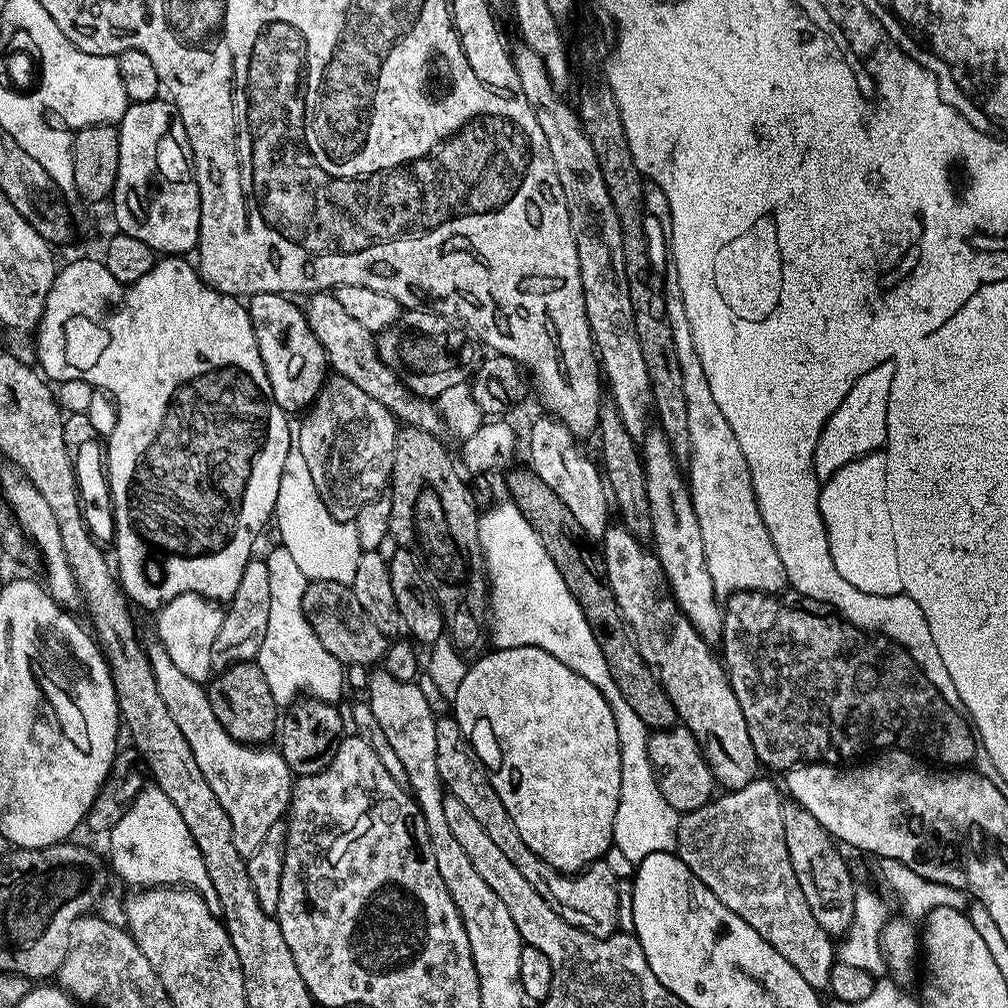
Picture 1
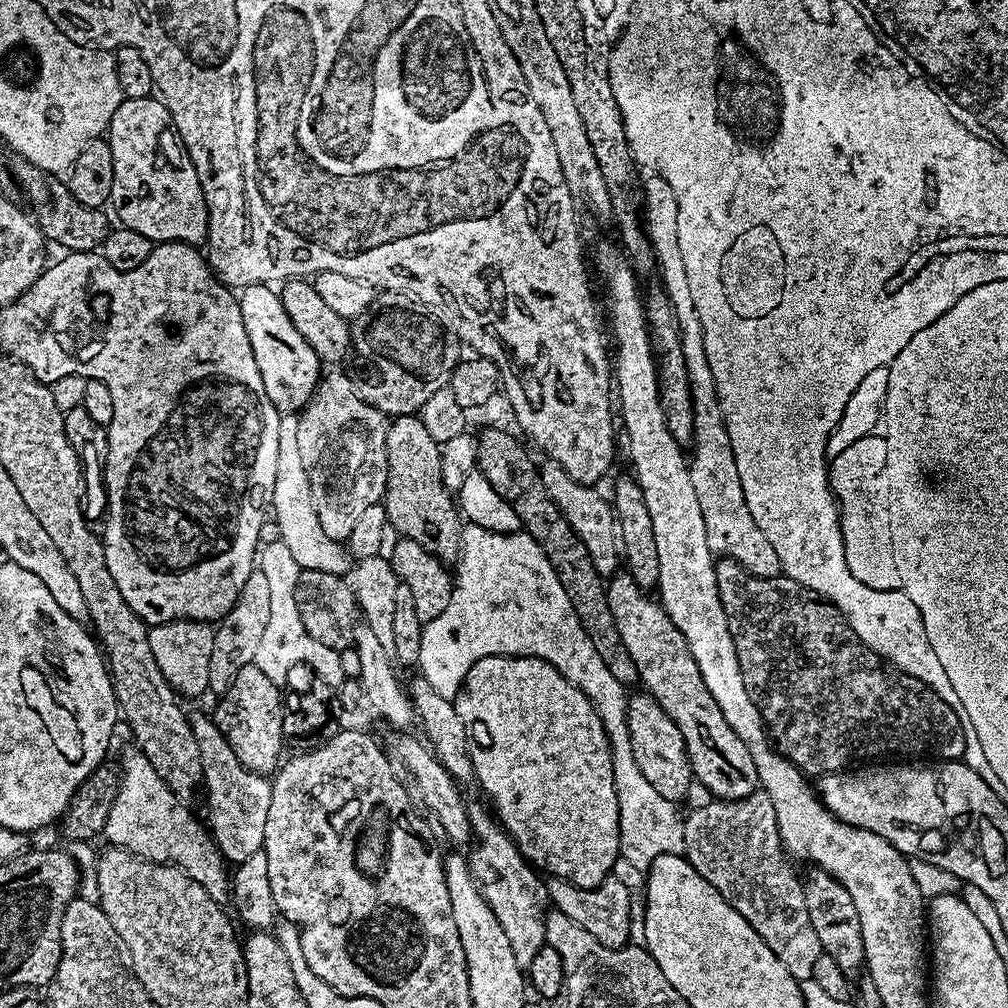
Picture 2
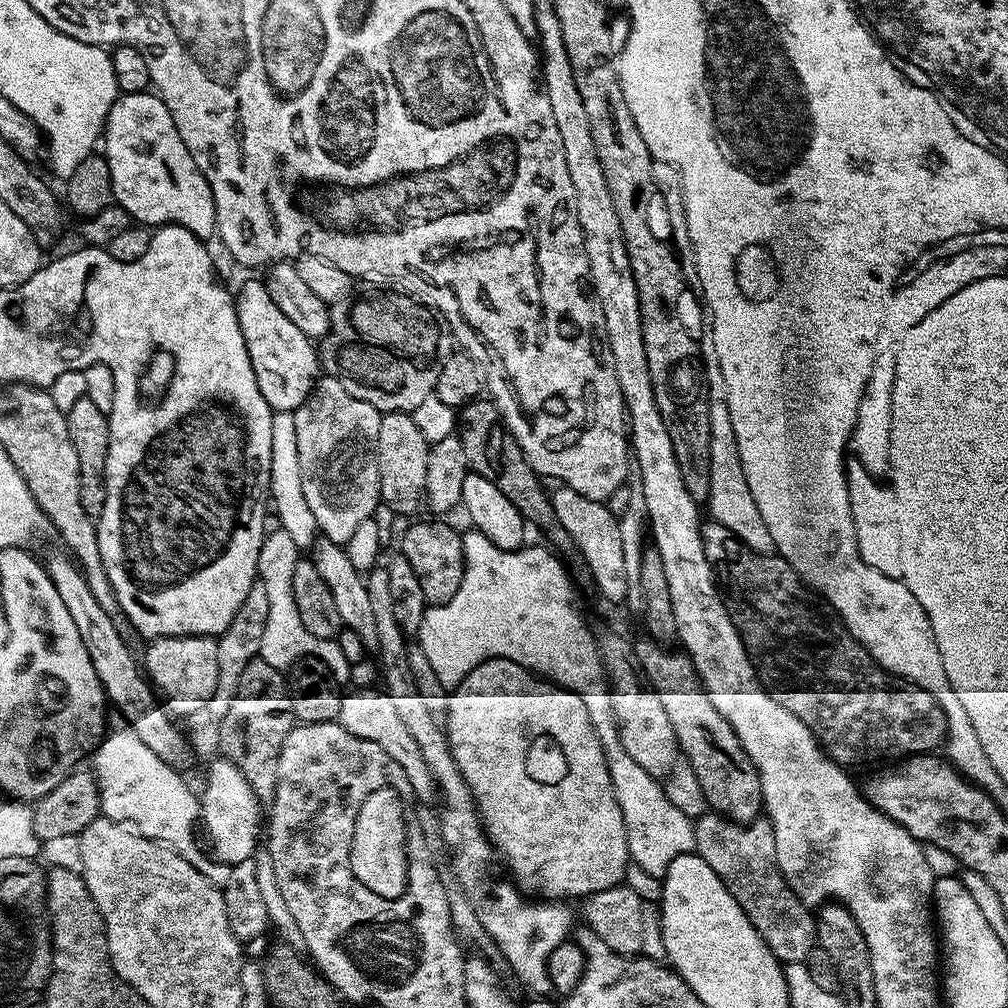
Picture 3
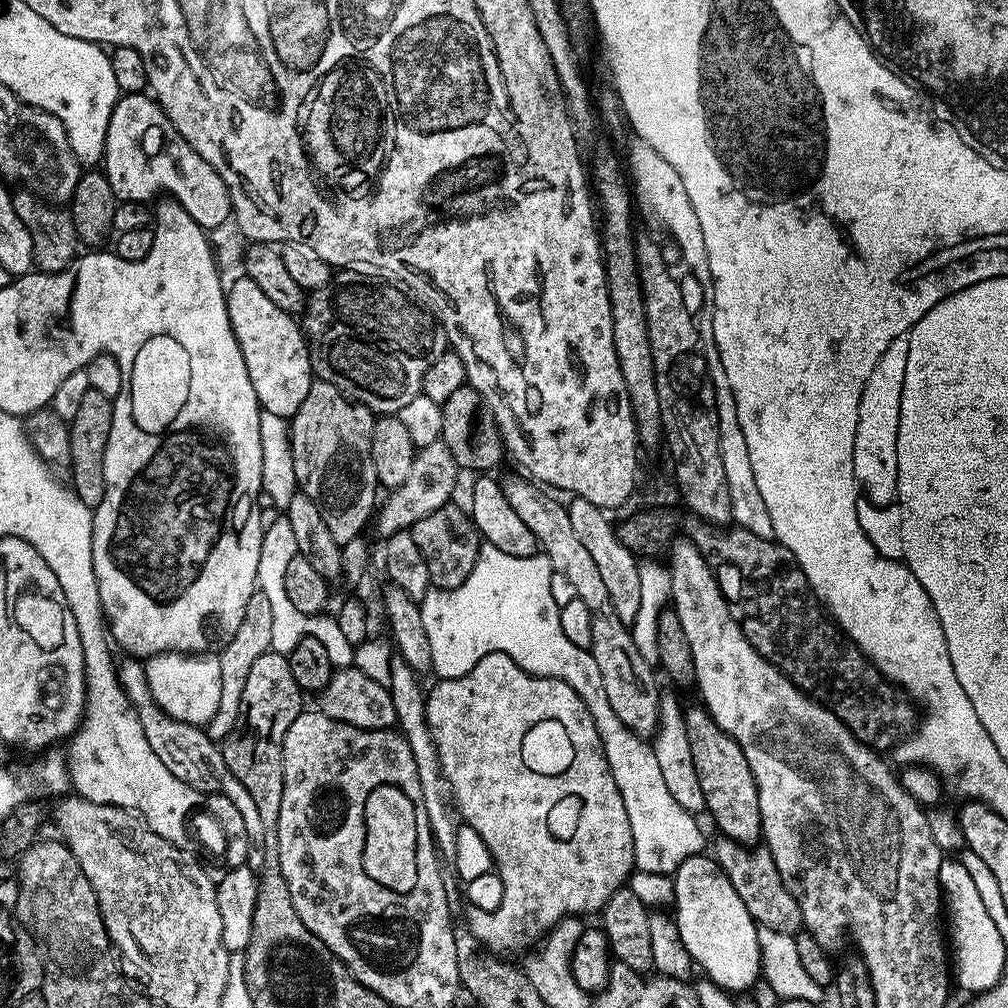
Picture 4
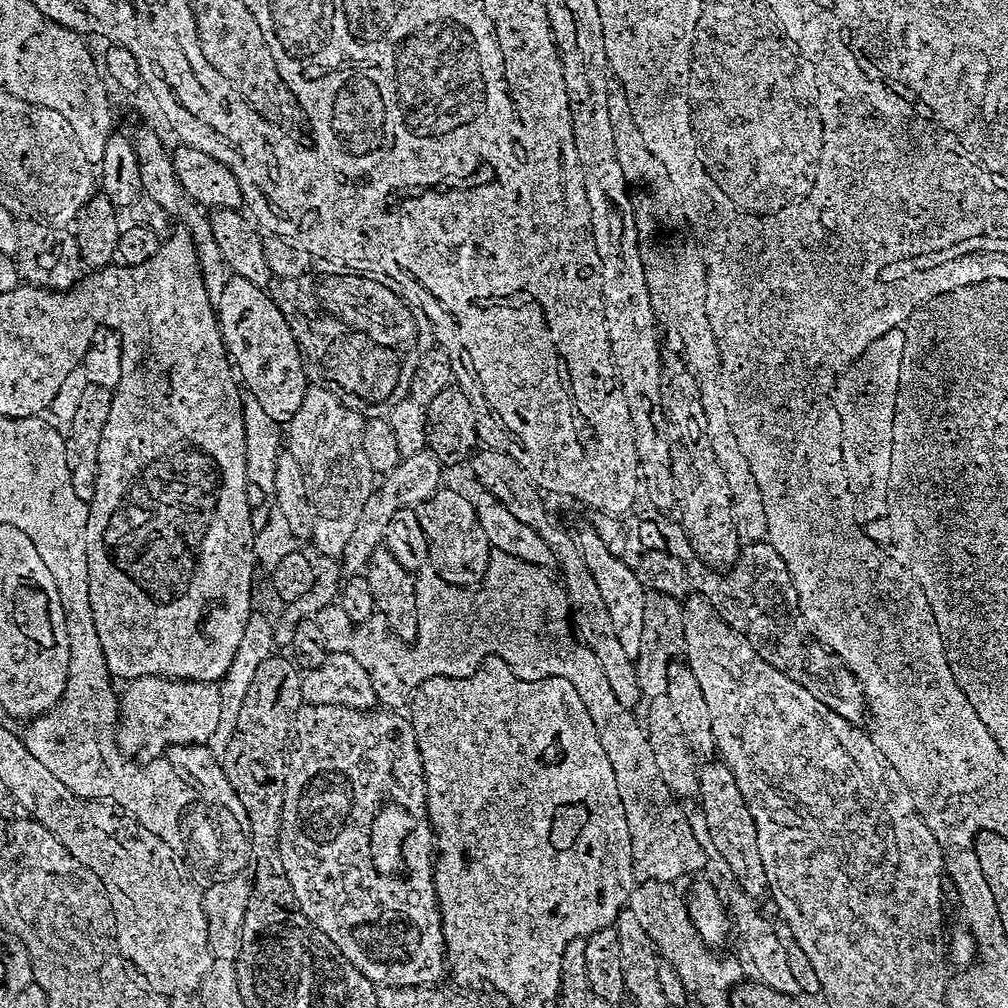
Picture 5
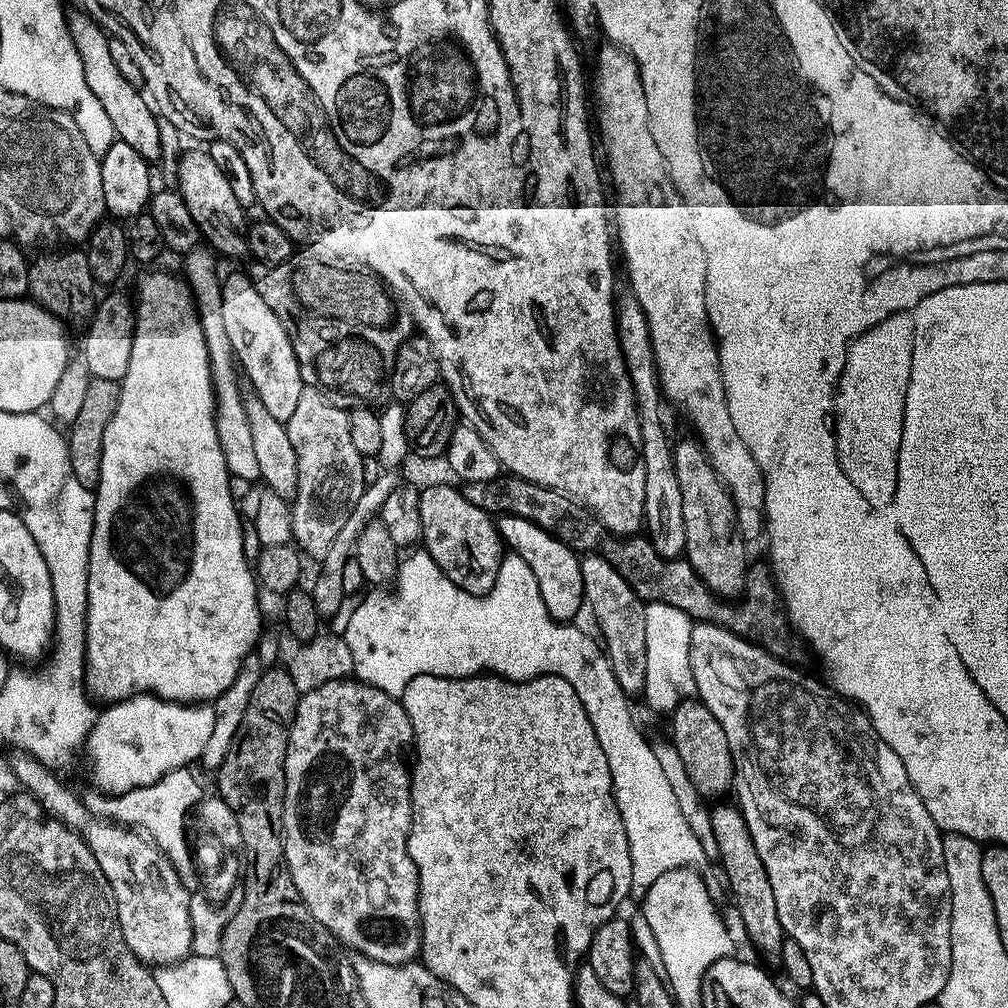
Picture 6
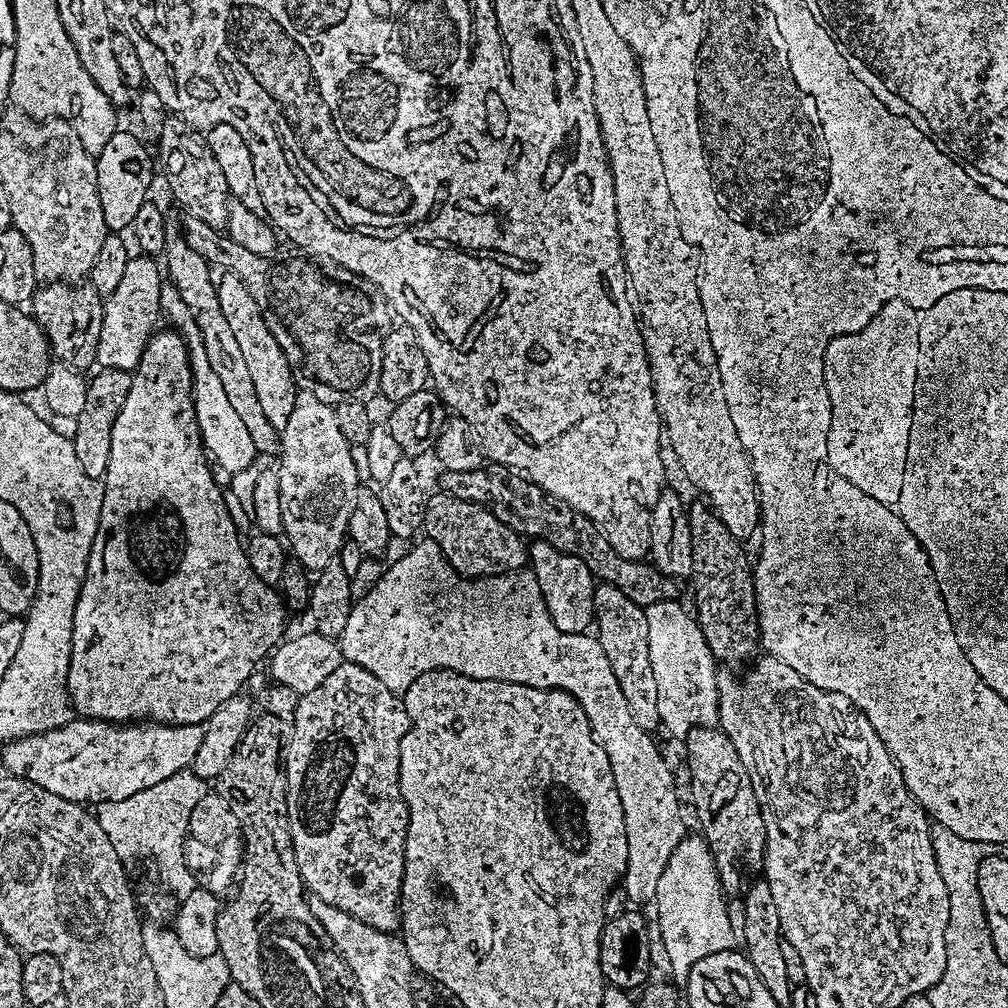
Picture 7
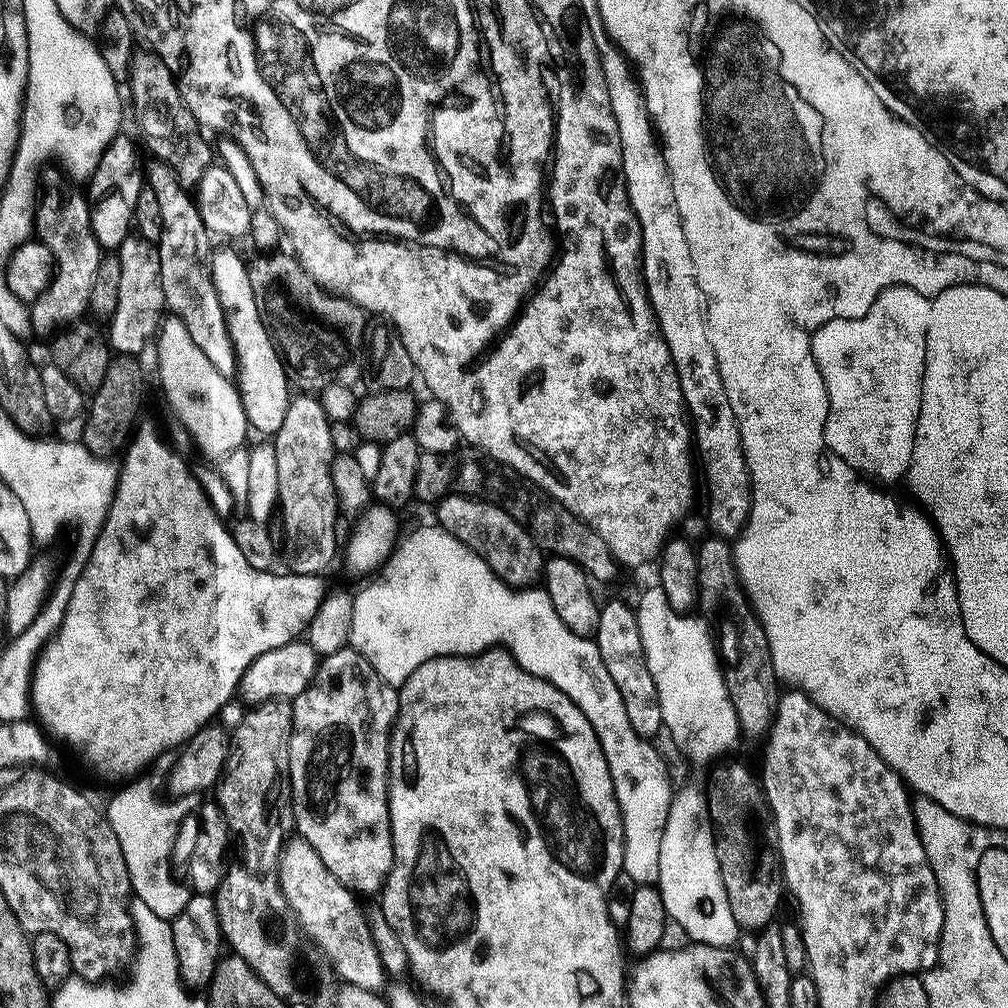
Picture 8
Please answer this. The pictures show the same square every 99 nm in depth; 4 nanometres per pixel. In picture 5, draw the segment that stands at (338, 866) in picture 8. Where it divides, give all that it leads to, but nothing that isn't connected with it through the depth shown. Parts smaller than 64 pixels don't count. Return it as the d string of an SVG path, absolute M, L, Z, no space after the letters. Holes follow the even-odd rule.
M310 704L300 705L296 715L296 723L292 726L290 736L290 755L288 756L288 781L282 802L282 830L280 831L280 853L282 866L286 866L286 878L290 878L290 886L294 890L294 898L298 898L298 906L312 925L357 968L367 980L377 986L390 988L413 988L418 984L435 985L440 975L445 975L444 935L442 934L442 918L440 907L436 901L436 887L432 881L434 833L432 823L428 821L428 795L424 789L424 771L422 758L418 750L416 735L412 729L411 719L407 715L399 716L396 710L371 710L348 708L344 704ZM387 804L393 804L400 812L405 812L412 820L392 820L388 824L388 832L392 837L388 840L388 872L383 872L376 865L376 856L372 853L372 831L376 828L376 815Z

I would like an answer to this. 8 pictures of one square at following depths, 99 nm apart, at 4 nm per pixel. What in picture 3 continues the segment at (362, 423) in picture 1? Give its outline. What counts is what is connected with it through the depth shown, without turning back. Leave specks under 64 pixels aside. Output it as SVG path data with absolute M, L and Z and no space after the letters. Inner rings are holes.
M321 375L317 379L316 385L312 387L312 392L306 398L306 402L302 402L302 406L296 409L294 413L294 430L298 434L298 466L302 470L302 494L306 494L306 506L310 506L310 514L314 514L317 529L322 533L323 539L334 542L343 546L360 523L373 519L377 514L376 507L381 507L380 498L380 479L378 478L378 462L376 461L376 443L378 442L378 422L380 421L381 412L374 406L370 406L370 402L362 402L362 398L354 398L354 394L350 394L350 390L346 390L346 386L342 386L342 382L338 382L335 375Z

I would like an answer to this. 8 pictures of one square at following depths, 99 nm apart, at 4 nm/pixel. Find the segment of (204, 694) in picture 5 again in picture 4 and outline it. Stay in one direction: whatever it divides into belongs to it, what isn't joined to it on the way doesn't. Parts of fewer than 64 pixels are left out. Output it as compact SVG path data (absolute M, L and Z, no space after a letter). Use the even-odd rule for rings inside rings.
M161 652L144 664L150 694L156 705L167 716L180 720L183 724L207 726L218 714L218 702L222 699L222 678L219 659L193 658L179 652Z

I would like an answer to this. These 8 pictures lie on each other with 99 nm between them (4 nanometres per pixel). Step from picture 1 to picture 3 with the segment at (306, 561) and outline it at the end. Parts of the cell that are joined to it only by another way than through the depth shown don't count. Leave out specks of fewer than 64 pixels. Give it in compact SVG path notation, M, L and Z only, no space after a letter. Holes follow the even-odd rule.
M273 412L270 426L270 482L268 483L271 507L281 518L281 526L290 538L294 538L297 549L311 549L317 533L316 519L306 506L306 494L302 494L302 470L298 466L298 434L294 430L294 415L290 412Z

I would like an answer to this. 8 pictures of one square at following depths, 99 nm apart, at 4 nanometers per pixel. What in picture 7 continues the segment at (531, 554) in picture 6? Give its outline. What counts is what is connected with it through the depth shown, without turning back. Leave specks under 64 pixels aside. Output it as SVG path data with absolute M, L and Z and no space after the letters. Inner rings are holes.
M532 540L527 549L532 577L538 582L538 590L546 602L546 610L554 626L566 634L587 633L596 619L594 590L598 581L586 562L572 552L550 546L545 540Z

